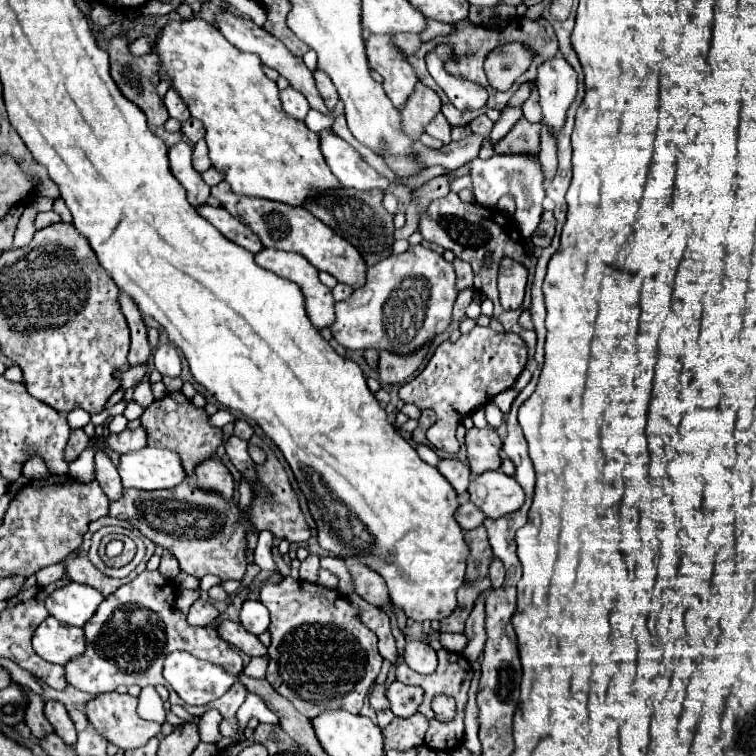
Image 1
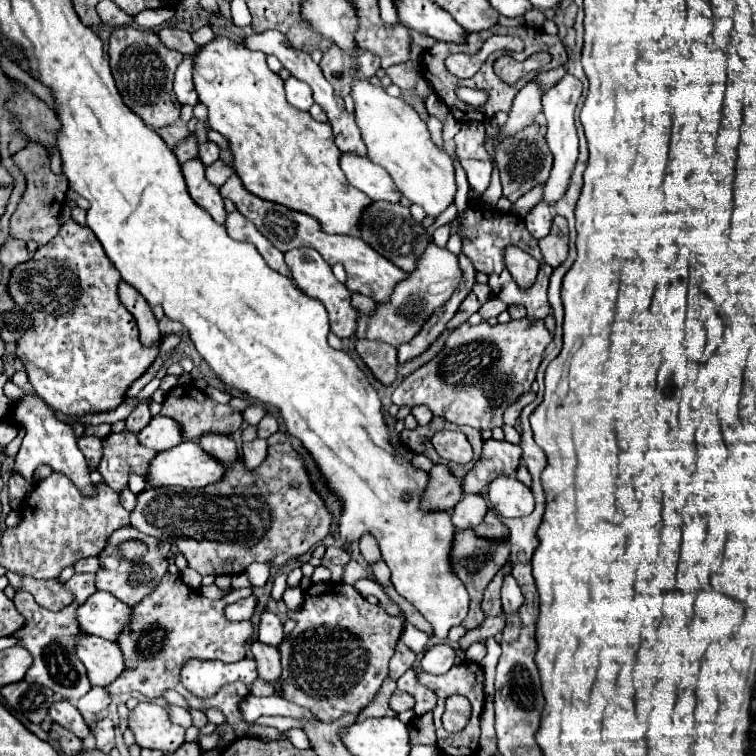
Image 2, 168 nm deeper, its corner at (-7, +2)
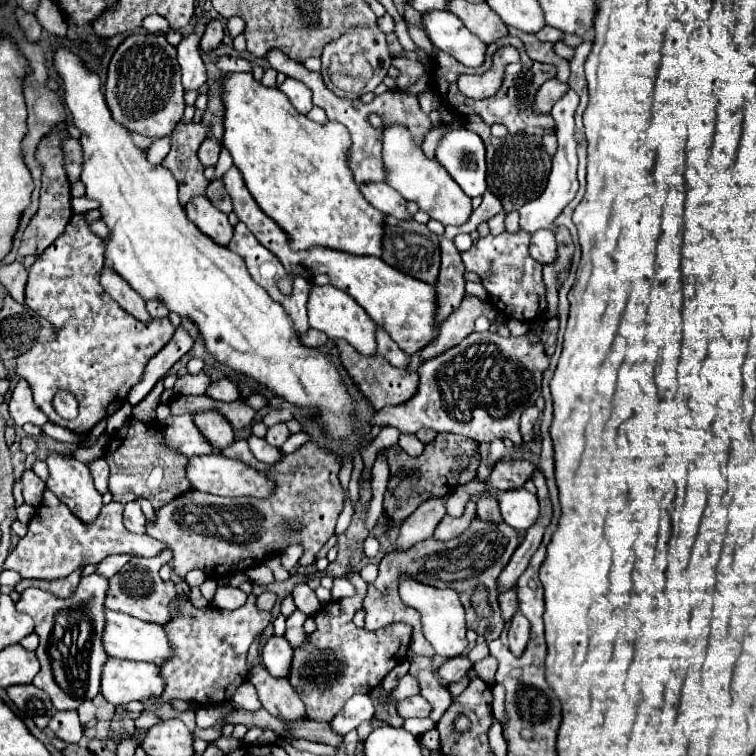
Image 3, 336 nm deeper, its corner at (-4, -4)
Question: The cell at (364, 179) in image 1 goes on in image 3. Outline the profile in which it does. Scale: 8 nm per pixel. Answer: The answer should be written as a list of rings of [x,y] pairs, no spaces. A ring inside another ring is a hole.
[[[357,183],[361,195],[385,215],[397,215],[397,219],[407,219],[409,213],[405,209],[407,201],[393,191],[387,183]]]

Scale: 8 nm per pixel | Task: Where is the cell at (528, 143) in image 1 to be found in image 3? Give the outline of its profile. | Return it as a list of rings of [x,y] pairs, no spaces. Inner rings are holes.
[[[471,115],[467,121],[469,121],[469,129],[475,131],[487,147],[487,185],[489,191],[501,199],[505,211],[507,213],[515,211],[525,203],[533,201],[537,195],[541,195],[551,171],[551,157],[543,147],[541,137],[527,135],[527,133],[515,133],[515,135],[509,133],[503,139],[495,139],[489,127],[481,123],[477,115]]]

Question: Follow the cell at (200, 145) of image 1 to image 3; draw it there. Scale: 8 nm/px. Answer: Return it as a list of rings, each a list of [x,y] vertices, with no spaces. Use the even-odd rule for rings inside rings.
[[[205,139],[199,147],[199,161],[209,167],[215,165],[219,159],[219,151],[221,151],[221,143],[217,139]]]

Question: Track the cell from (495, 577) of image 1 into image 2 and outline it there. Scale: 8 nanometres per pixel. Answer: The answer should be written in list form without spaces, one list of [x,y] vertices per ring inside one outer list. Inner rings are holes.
[[[508,575],[504,579],[504,585],[502,585],[502,609],[504,609],[504,613],[516,613],[516,609],[520,609],[522,603],[524,603],[524,595],[522,595],[516,579],[512,575]]]

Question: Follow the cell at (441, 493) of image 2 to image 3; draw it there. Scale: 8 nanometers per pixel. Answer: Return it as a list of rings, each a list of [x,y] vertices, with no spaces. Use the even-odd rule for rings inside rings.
[[[431,497],[431,499],[423,501],[403,521],[399,539],[397,539],[397,549],[409,549],[413,543],[419,543],[419,541],[431,537],[445,513],[447,513],[447,509],[445,509],[445,503],[441,497]]]

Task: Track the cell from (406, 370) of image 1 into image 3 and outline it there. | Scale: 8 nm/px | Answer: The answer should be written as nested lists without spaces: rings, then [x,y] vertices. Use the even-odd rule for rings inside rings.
[[[441,241],[441,271],[435,283],[437,289],[437,327],[461,305],[465,297],[465,265],[453,241]]]

